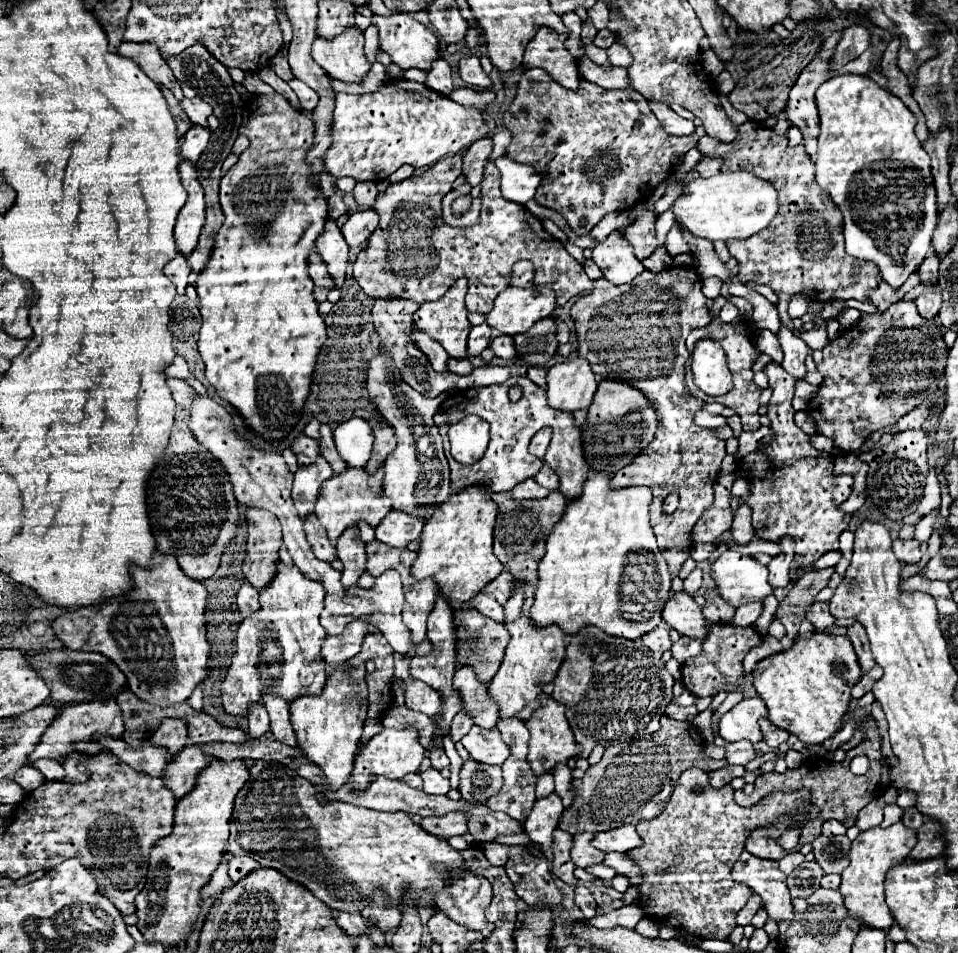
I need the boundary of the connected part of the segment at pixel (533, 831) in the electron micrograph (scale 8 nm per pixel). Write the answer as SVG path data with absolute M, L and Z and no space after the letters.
M553 792L547 798L541 798L535 802L527 822L523 824L525 834L533 844L537 844L543 852L551 848L553 842L553 830L559 826L559 818L563 814L561 798Z

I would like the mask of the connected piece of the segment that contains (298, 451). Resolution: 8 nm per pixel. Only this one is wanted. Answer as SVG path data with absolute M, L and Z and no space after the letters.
M301 434L295 444L293 444L293 454L297 456L299 460L299 466L309 466L309 464L315 464L317 458L319 458L319 442L313 440L313 438L307 438L305 434Z

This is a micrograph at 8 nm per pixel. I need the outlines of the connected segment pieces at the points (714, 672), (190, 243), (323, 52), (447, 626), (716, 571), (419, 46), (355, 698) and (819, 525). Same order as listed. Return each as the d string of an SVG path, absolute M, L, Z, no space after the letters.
M721 622L715 624L709 630L709 636L703 642L701 654L697 654L697 656L683 662L683 666L681 666L683 686L691 694L695 694L697 698L715 696L721 690L725 690L725 692L737 692L739 690L739 692L743 692L743 698L757 696L751 682L739 682L739 680L745 676L745 670L743 670L745 654L753 646L759 646L759 644L761 644L761 634L753 626L741 628L741 626L733 626L733 624L721 624Z
M181 160L179 176L189 198L183 210L179 212L177 226L175 226L175 240L177 240L179 252L183 256L189 256L197 248L199 234L205 224L205 200L203 200L203 188L195 178L195 166L191 162Z
M357 28L345 30L335 42L315 38L313 58L331 78L341 82L359 84L371 70L371 62L367 62L363 52L363 32Z
M441 594L435 602L435 610L429 614L427 640L431 642L431 654L425 656L425 658L423 656L411 658L411 676L427 682L433 690L437 690L445 698L443 692L447 692L447 688L451 688L453 674L455 674L455 626L453 626L451 606L447 606L447 602L443 602Z
M725 550L717 556L711 566L711 578L715 580L719 596L733 608L773 594L767 582L767 568L755 558L743 556L735 550Z
M399 12L393 16L371 16L371 24L377 26L379 30L379 46L385 54L389 54L391 62L397 64L401 70L409 70L409 68L419 68L429 72L431 64L441 58L439 56L439 38L433 30L429 30L427 26L423 26L421 22L417 22L411 14L407 12Z
M337 666L329 676L327 686L319 698L297 698L291 704L291 722L297 734L301 754L323 770L327 790L339 790L351 776L355 756L359 752L359 738L367 718L367 684L363 682L365 666L347 668Z
M775 362L765 368L773 398L769 402L767 416L773 432L771 442L765 442L755 454L737 458L739 476L749 482L749 496L739 498L739 504L747 504L753 512L755 536L767 542L779 542L789 536L795 542L795 558L801 564L815 564L823 554L837 550L841 532L849 530L851 514L839 510L851 492L851 474L833 474L833 456L813 448L811 438L799 430L793 422L793 394L795 380Z

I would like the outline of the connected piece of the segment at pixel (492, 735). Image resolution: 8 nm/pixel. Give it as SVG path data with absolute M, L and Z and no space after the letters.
M473 726L469 734L465 734L461 744L469 752L471 760L481 764L501 764L509 754L499 730L483 730L479 726Z

